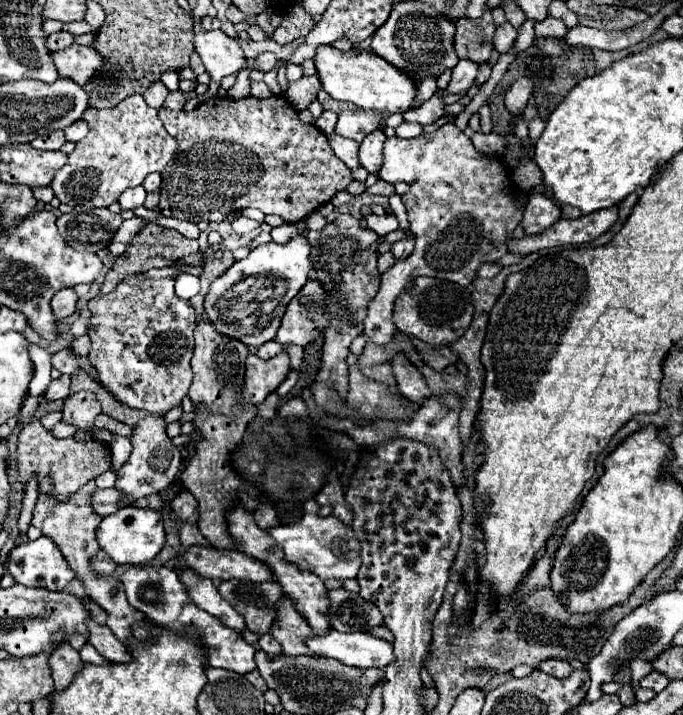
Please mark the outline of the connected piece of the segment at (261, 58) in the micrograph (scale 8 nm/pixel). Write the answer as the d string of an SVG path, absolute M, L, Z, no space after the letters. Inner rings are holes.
M261 53L257 55L257 69L261 71L271 71L279 65L279 59L273 53Z

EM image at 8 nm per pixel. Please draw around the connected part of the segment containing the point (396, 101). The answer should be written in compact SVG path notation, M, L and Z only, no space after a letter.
M319 45L315 55L315 67L323 89L337 101L349 101L361 109L373 109L381 113L405 113L417 99L419 85L409 73L399 73L395 65L389 65L373 51L351 49L341 51L333 45Z

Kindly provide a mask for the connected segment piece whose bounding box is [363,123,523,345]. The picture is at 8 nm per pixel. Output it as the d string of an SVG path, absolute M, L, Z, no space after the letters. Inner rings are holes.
M447 123L439 127L435 133L421 133L415 139L399 139L391 137L385 141L383 149L385 161L381 171L377 173L383 181L405 181L411 185L411 189L401 197L403 205L407 209L407 217L411 223L411 233L415 233L417 243L415 251L405 261L395 261L393 267L389 267L381 275L381 289L375 295L375 299L369 303L369 313L365 317L365 335L383 345L389 343L395 335L397 327L393 325L393 301L397 295L407 289L415 277L427 275L437 279L447 279L453 283L459 283L467 287L477 277L477 269L481 263L487 261L499 261L503 255L509 253L507 241L511 239L513 229L519 225L523 217L523 207L517 207L517 201L511 197L509 191L509 177L507 167L499 157L489 157L479 153L471 139L465 137L465 133L459 133L453 123Z

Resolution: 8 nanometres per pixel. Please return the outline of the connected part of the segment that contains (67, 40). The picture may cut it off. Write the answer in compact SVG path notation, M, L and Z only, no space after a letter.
M59 31L59 33L49 35L47 49L49 51L61 51L61 49L67 49L71 43L73 43L73 35L67 33L67 31Z

